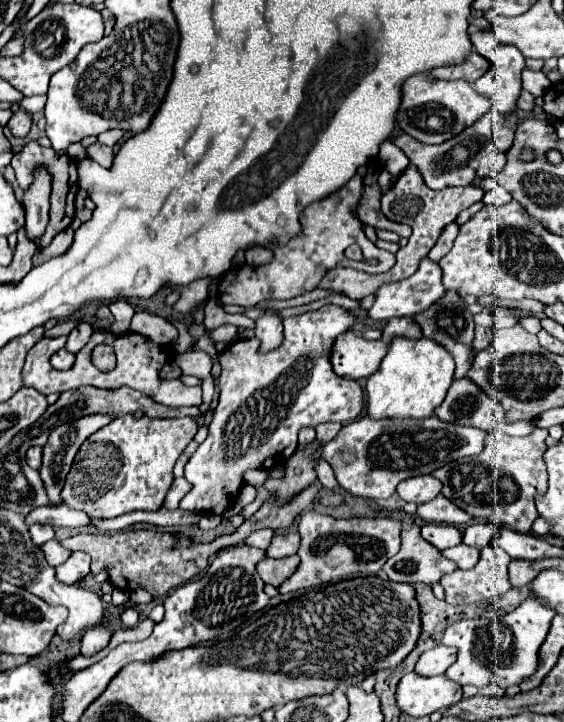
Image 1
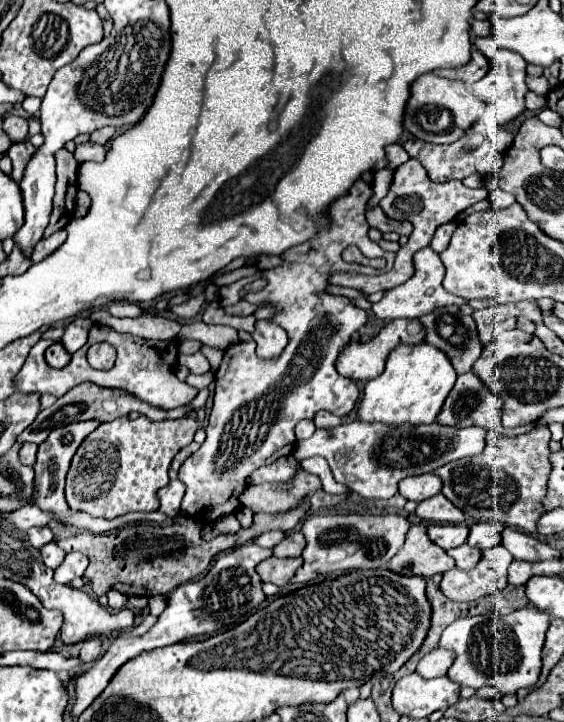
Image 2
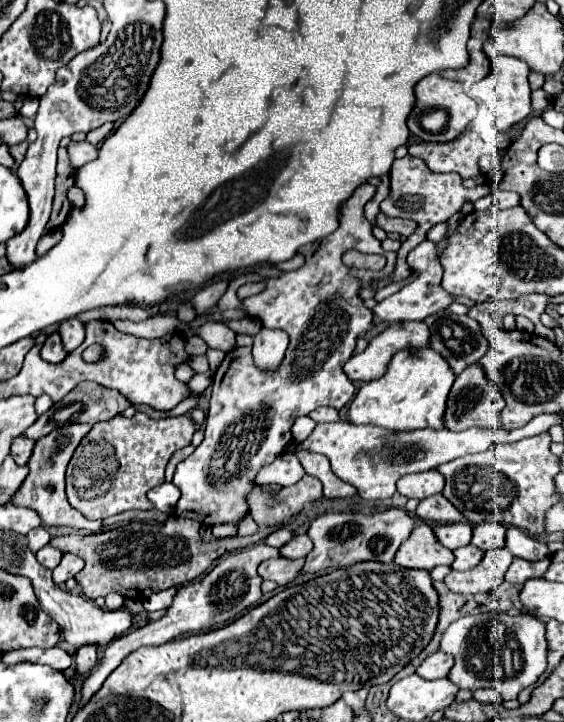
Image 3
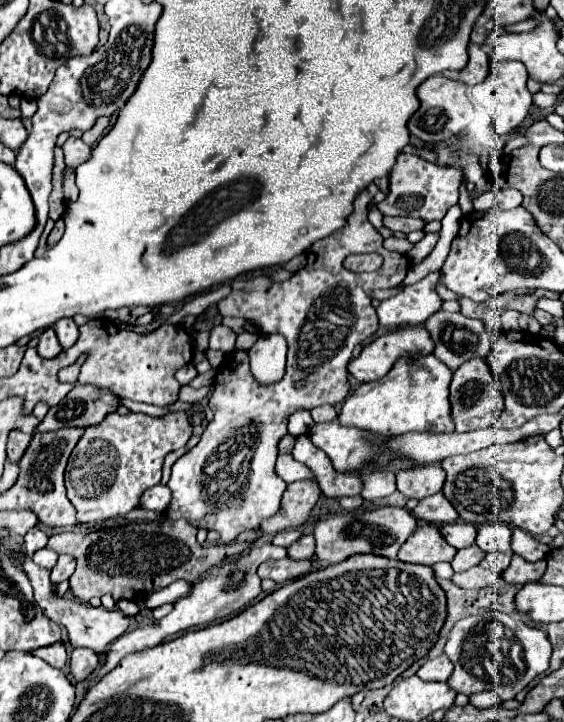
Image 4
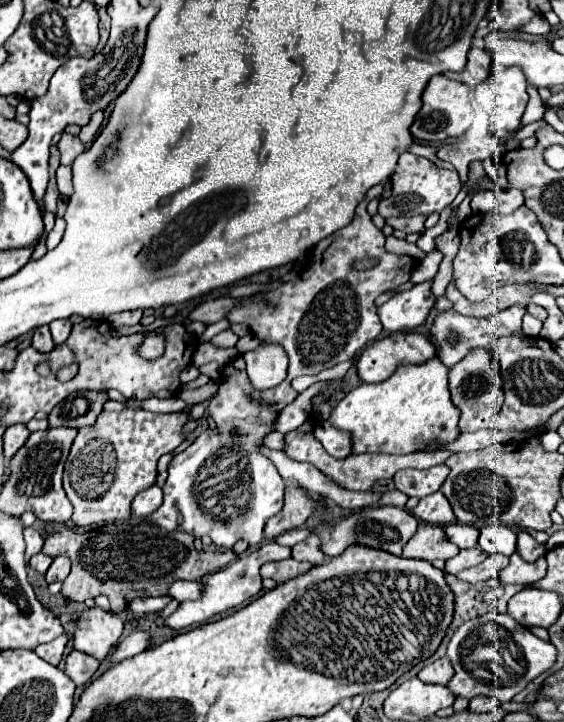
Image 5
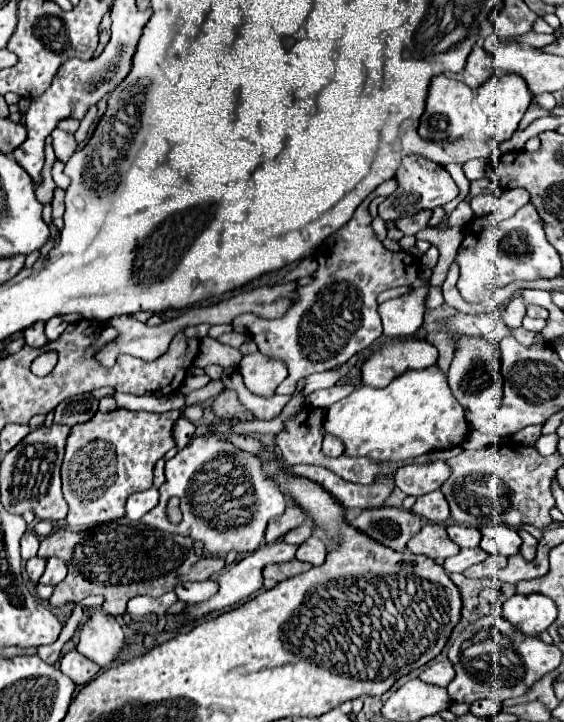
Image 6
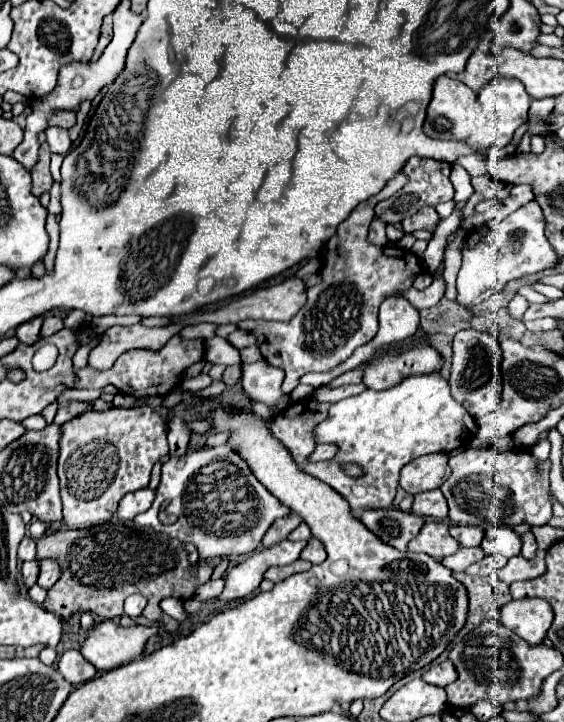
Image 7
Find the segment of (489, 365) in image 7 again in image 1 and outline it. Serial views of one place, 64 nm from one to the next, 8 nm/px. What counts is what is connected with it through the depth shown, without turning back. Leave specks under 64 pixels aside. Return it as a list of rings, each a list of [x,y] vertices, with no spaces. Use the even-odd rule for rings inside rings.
[[[468,378],[454,380],[454,384],[448,390],[446,400],[436,408],[434,414],[440,420],[444,420],[444,422],[454,422],[454,424],[460,424],[460,426],[474,426],[474,428],[482,428],[486,432],[500,430],[500,432],[512,434],[512,436],[524,436],[524,434],[530,434],[536,428],[534,422],[514,422],[514,424],[506,424],[504,410],[500,406],[500,402],[498,400],[492,400],[478,384],[470,382]]]

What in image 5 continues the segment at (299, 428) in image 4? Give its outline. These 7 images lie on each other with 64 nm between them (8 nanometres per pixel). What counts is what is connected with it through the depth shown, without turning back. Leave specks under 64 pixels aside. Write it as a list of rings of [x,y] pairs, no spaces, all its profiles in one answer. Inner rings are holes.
[[[314,382],[308,390],[300,392],[298,398],[296,398],[294,402],[290,402],[290,406],[284,408],[284,410],[280,412],[280,416],[274,420],[274,430],[276,430],[276,432],[282,432],[282,434],[286,434],[286,432],[290,432],[290,430],[296,430],[296,428],[310,416],[310,412],[312,412],[310,398],[312,398],[314,394],[318,394],[320,390],[324,390],[328,384],[330,384],[330,382]]]

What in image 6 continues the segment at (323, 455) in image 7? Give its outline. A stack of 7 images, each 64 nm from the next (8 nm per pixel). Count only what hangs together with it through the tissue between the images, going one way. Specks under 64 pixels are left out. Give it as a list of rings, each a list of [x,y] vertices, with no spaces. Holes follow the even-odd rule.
[[[328,436],[324,438],[324,444],[322,444],[322,454],[326,456],[340,456],[344,452],[344,446],[340,440],[336,440],[334,436]]]

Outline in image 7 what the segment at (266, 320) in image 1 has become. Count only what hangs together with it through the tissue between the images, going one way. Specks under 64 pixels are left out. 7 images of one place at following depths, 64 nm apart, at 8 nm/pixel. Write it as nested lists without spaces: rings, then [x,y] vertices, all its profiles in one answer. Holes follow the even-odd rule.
[[[266,360],[244,364],[242,386],[246,394],[254,402],[266,404],[272,410],[284,410],[290,404],[290,396],[284,394],[280,388],[282,380],[284,372],[280,368],[270,366]]]

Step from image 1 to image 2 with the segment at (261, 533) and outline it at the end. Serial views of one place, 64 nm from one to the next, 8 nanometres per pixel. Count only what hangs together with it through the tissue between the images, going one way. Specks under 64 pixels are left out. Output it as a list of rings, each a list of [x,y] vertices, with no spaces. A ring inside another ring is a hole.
[[[266,532],[260,538],[256,538],[256,544],[262,548],[274,548],[278,540],[284,540],[284,532]]]

